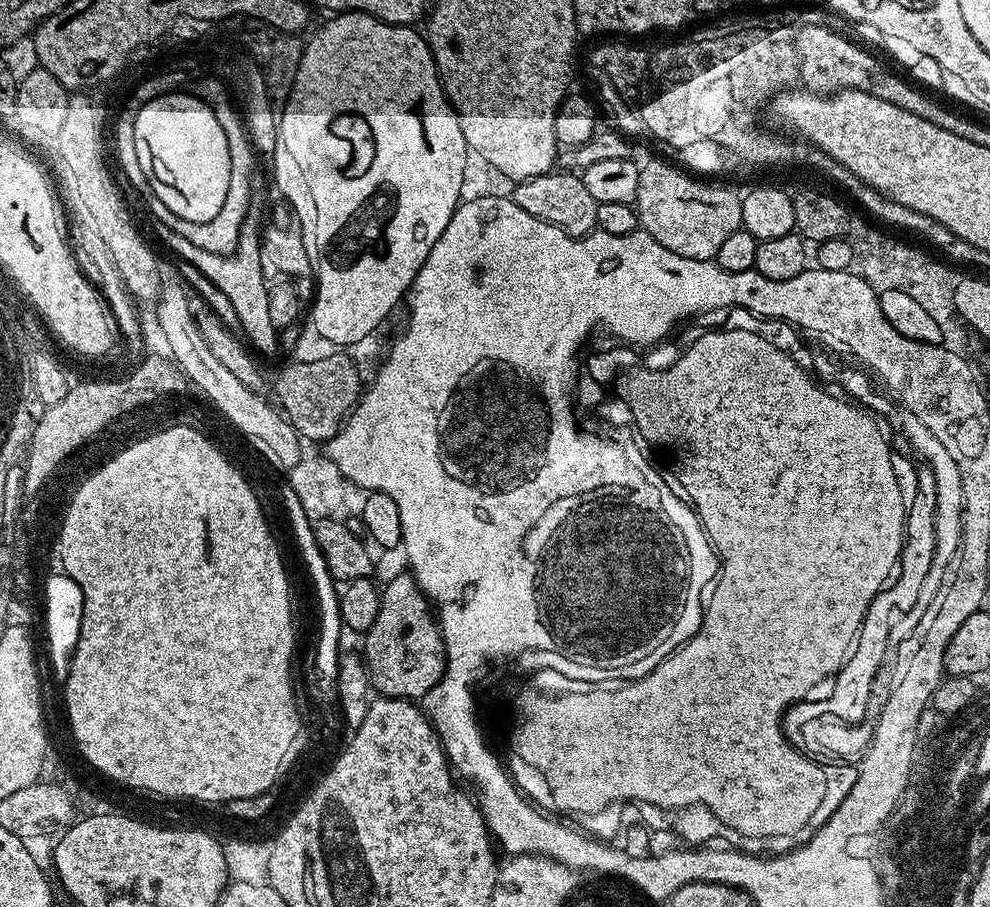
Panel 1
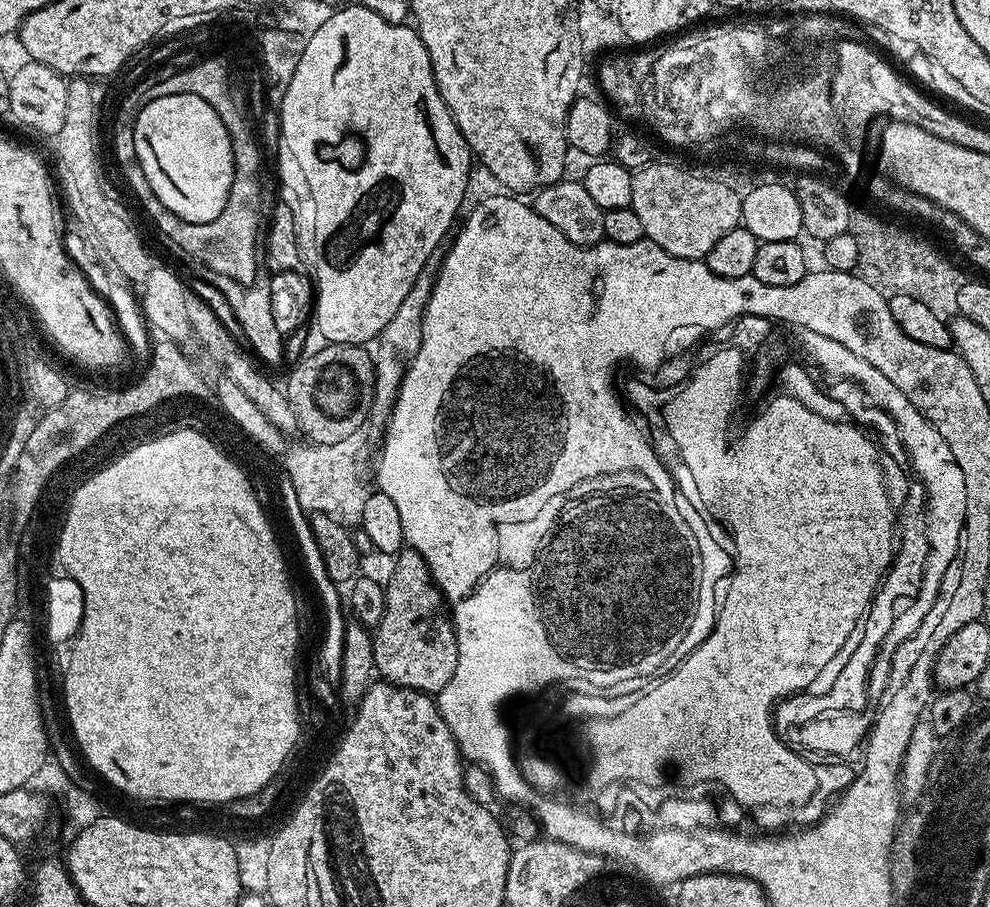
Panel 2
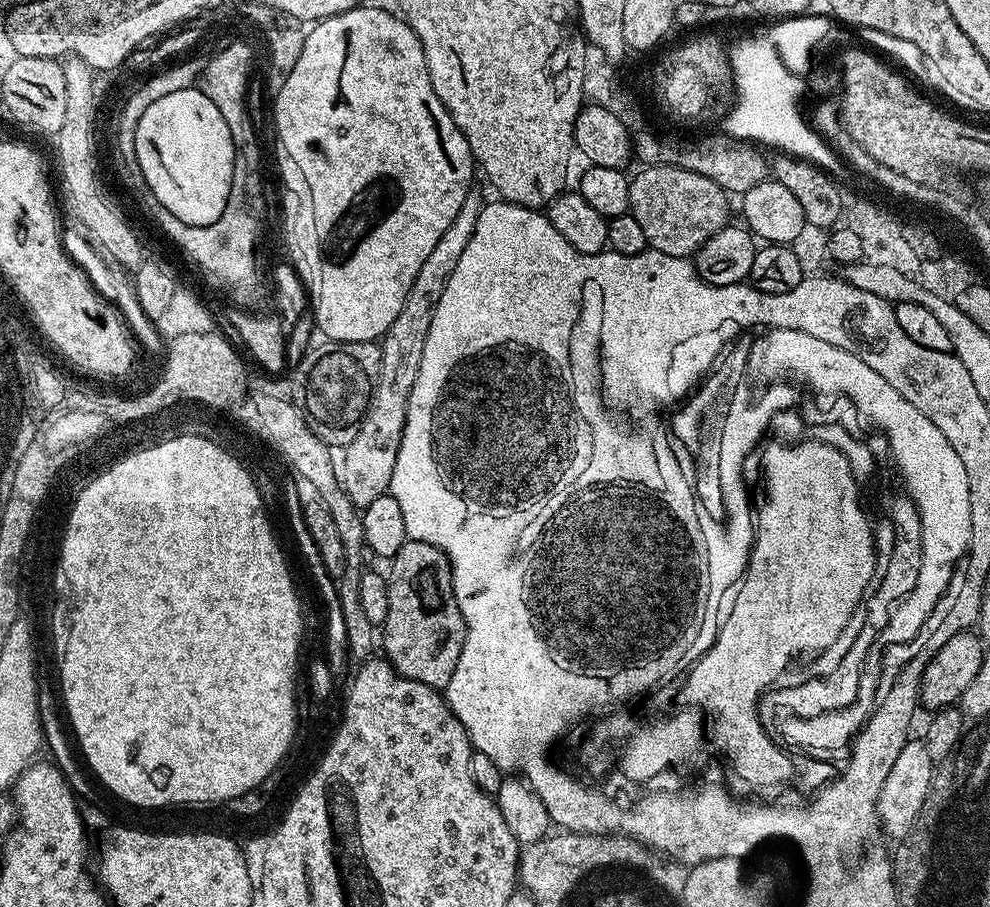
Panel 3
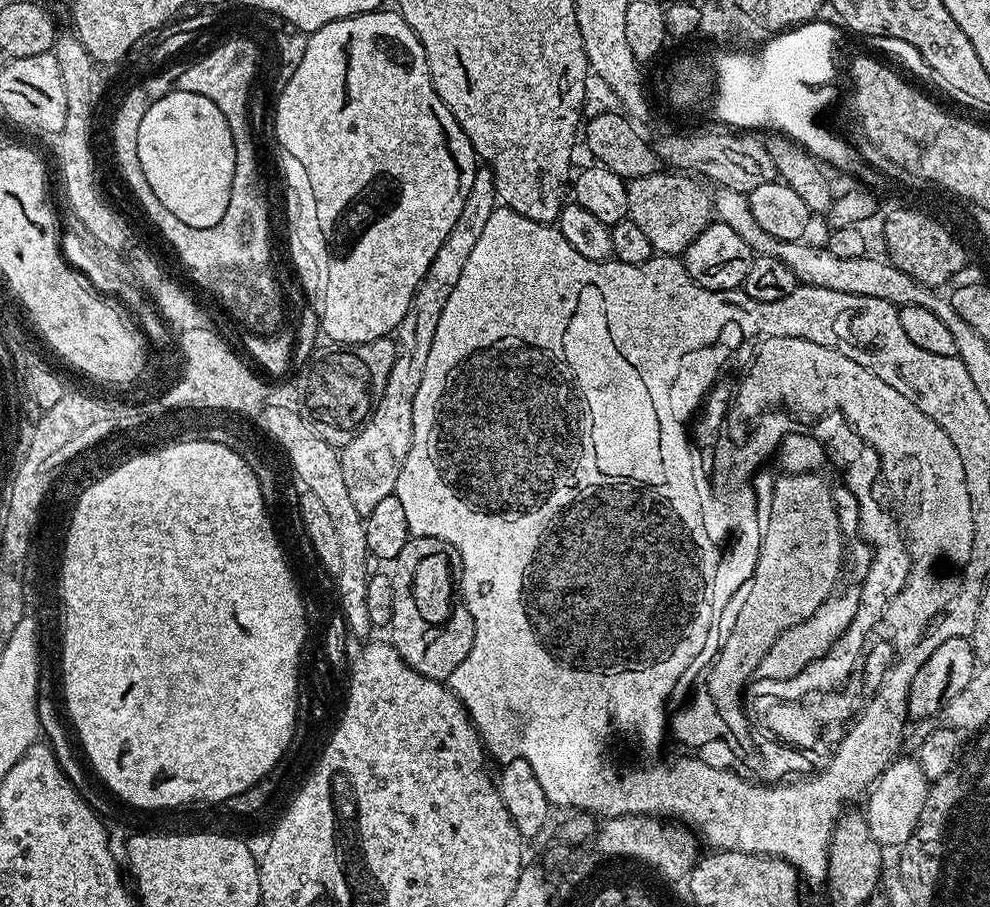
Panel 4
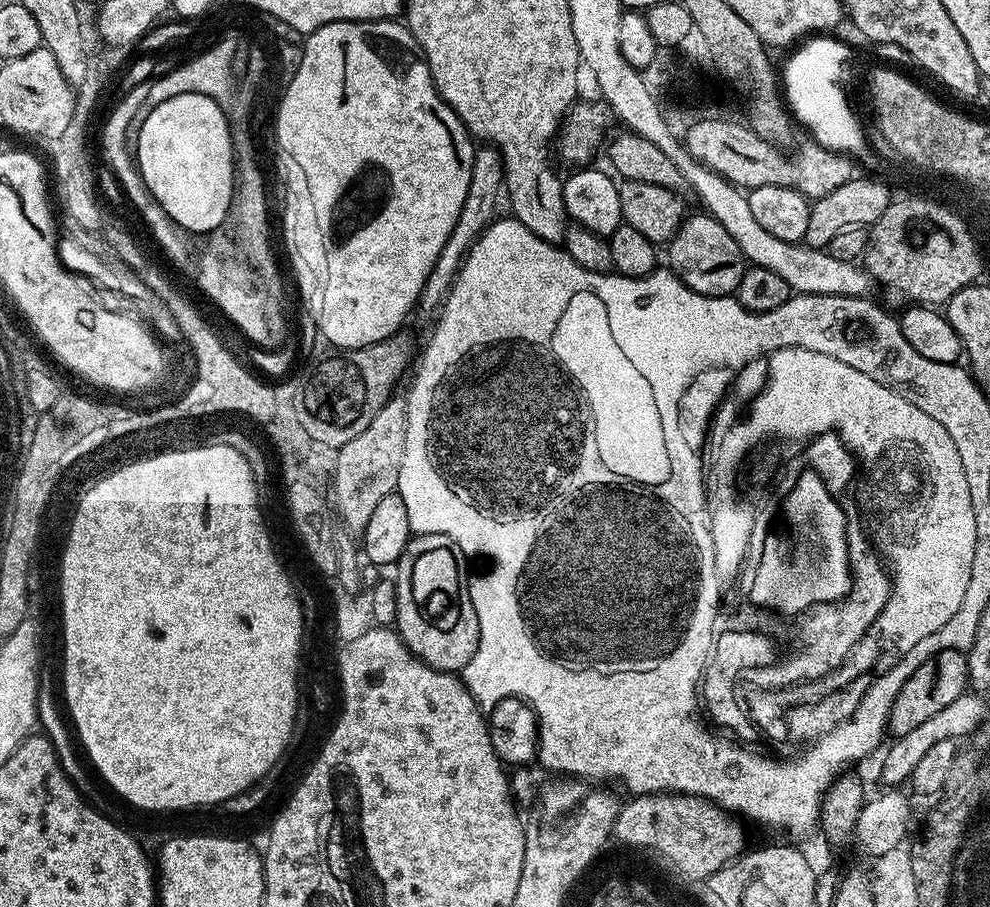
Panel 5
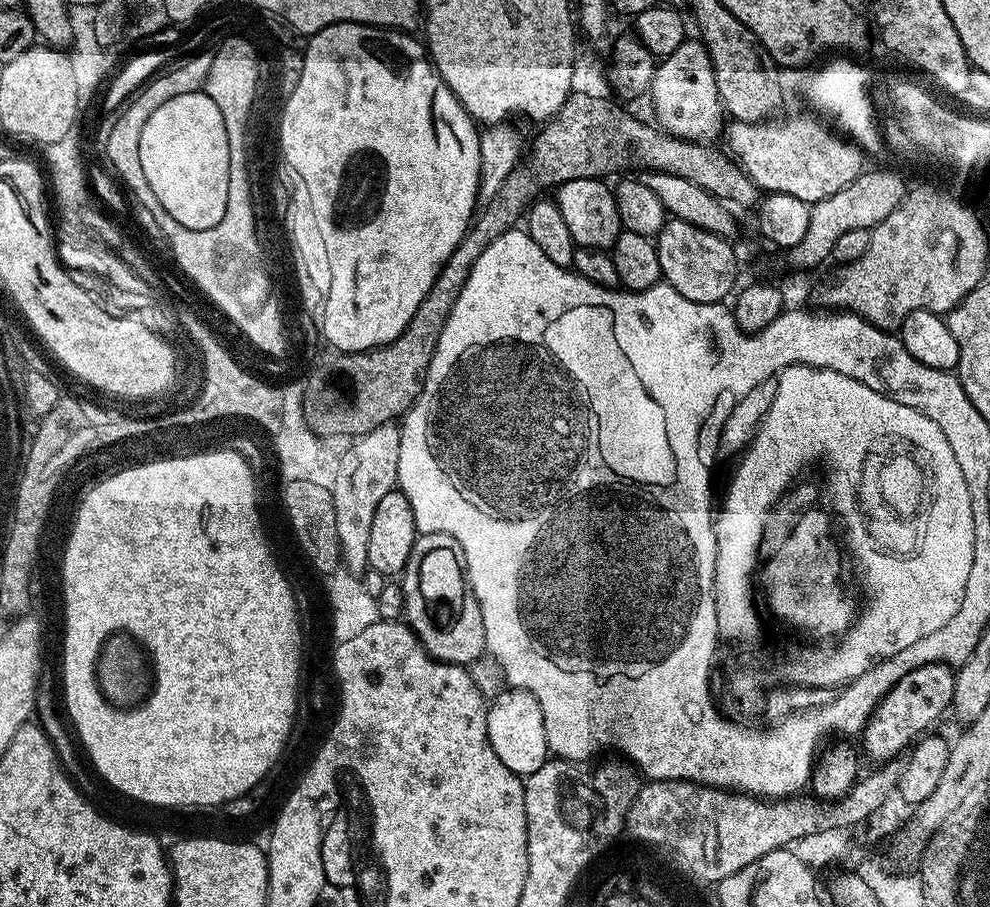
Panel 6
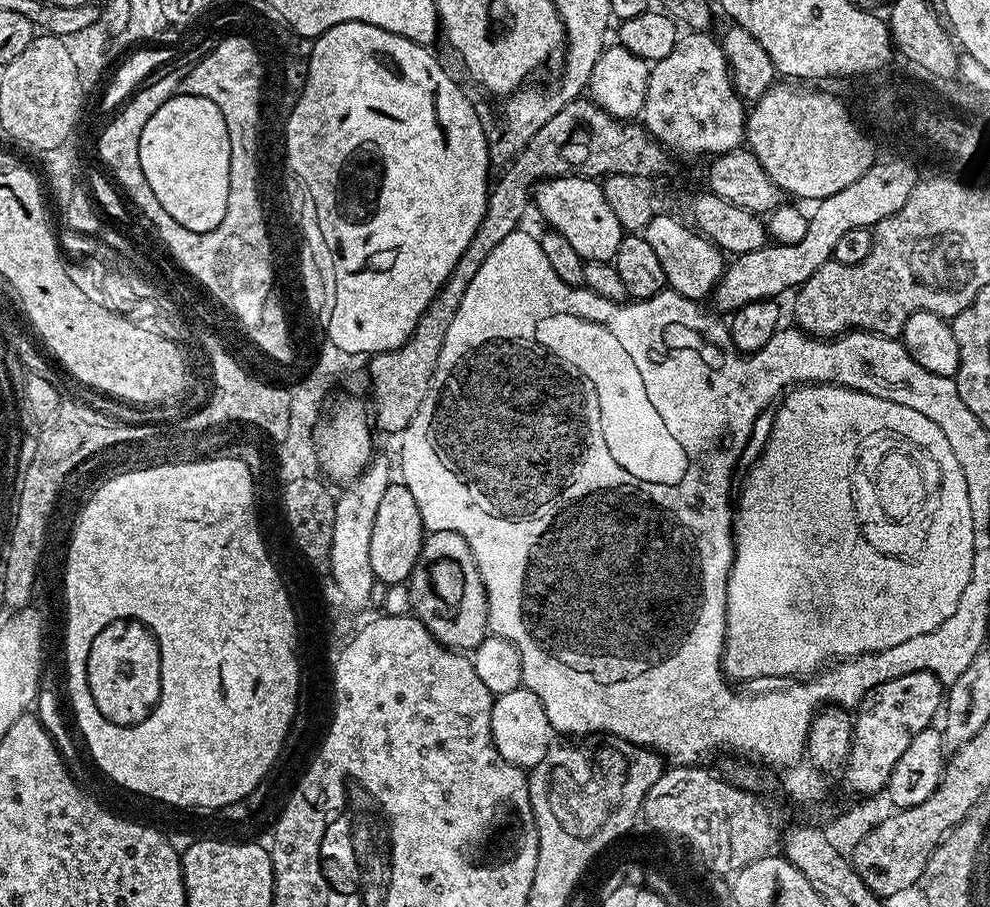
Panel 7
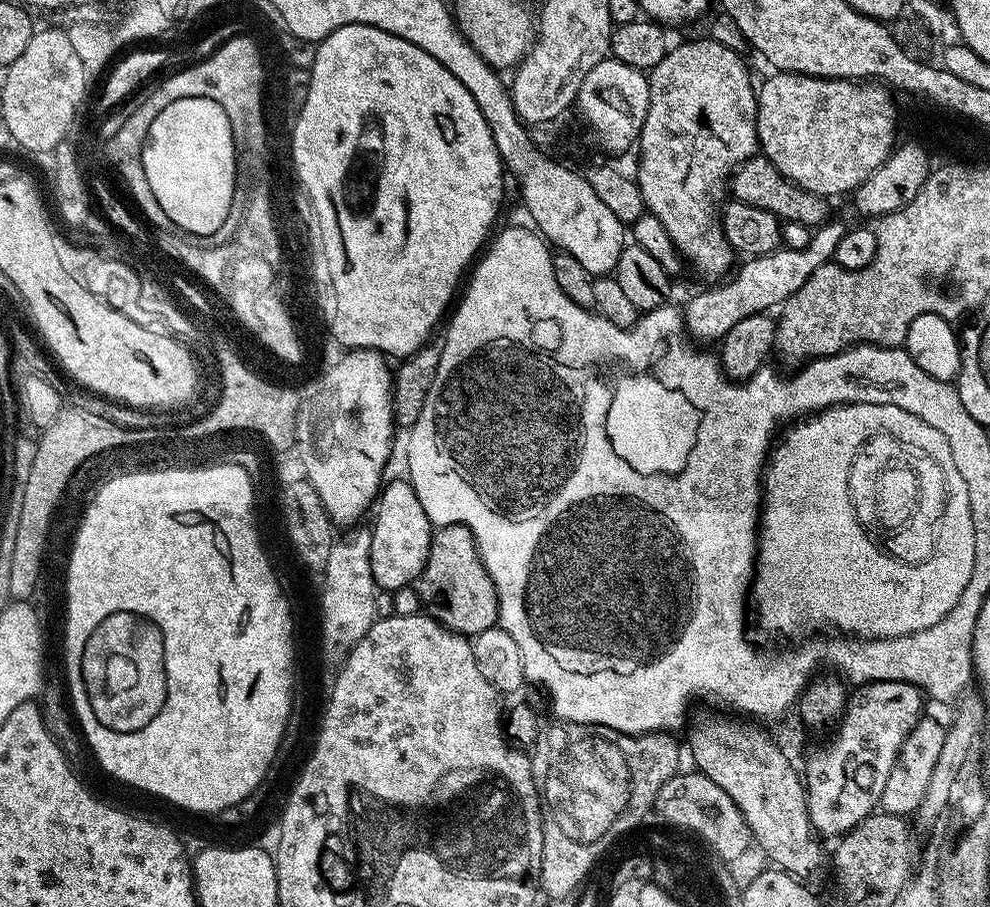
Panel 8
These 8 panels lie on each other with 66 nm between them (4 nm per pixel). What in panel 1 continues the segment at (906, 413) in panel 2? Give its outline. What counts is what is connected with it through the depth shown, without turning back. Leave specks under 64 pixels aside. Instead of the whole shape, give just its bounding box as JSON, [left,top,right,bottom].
[888,415,964,650]

